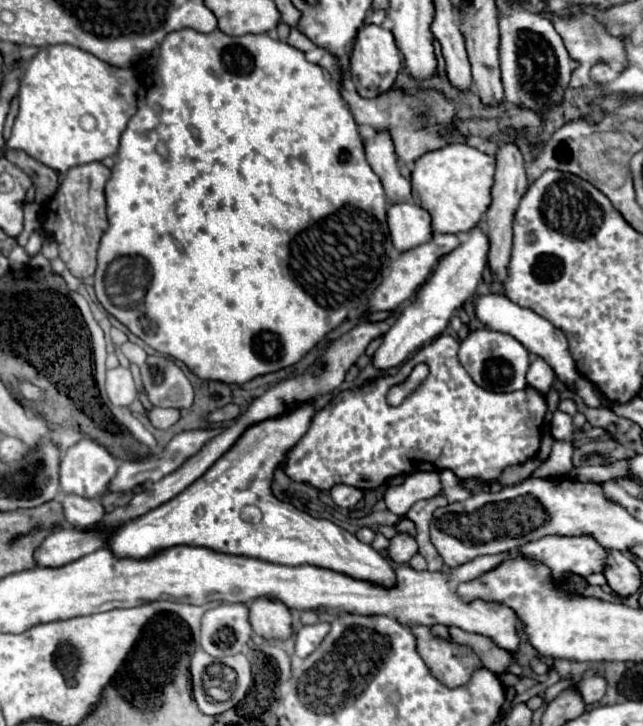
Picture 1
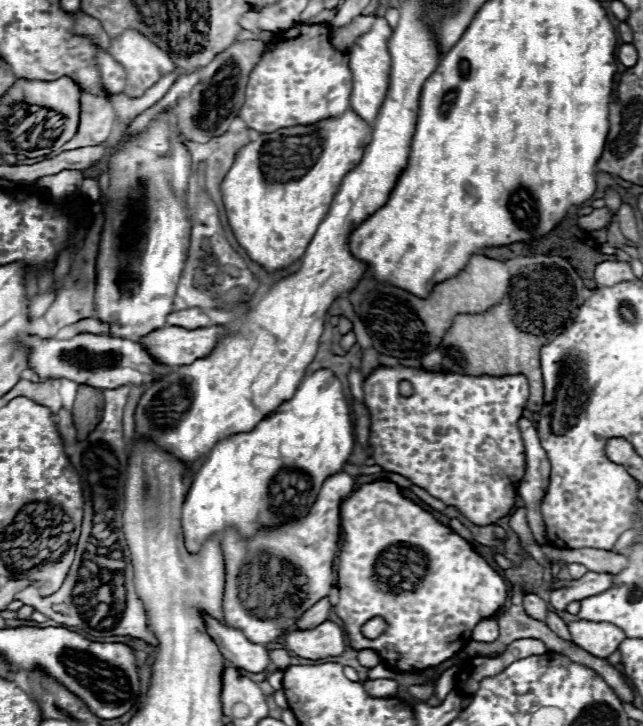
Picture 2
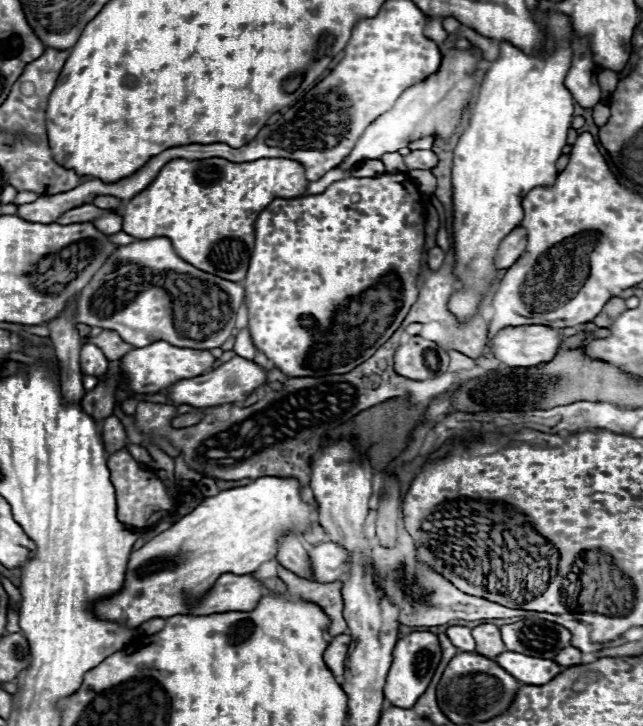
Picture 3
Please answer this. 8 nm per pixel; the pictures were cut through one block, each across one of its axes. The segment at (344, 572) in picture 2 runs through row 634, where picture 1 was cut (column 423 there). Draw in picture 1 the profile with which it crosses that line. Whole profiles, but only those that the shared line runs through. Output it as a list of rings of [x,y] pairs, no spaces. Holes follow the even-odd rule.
[[[438,336],[432,344],[422,346],[414,358],[410,358],[394,376],[370,380],[360,388],[346,390],[344,396],[336,396],[324,410],[320,410],[302,440],[288,452],[284,460],[284,472],[296,482],[308,482],[318,490],[330,490],[334,484],[348,484],[360,490],[372,490],[382,486],[384,480],[410,474],[410,472],[440,472],[444,468],[454,470],[462,480],[476,480],[490,484],[502,476],[508,466],[524,464],[534,458],[540,448],[542,422],[548,410],[546,398],[536,388],[524,388],[518,392],[490,392],[474,384],[466,370],[458,362],[460,342],[452,336]],[[424,362],[430,370],[428,380],[422,380],[400,406],[388,406],[386,394],[392,386],[402,384],[416,364]]]

